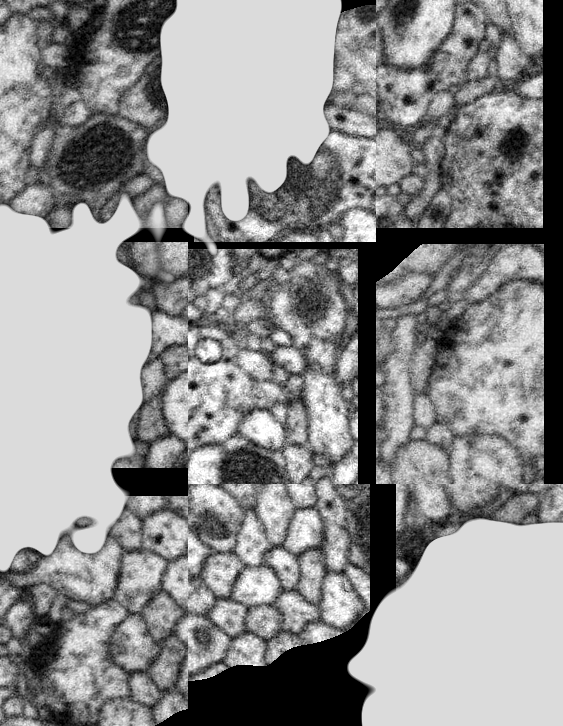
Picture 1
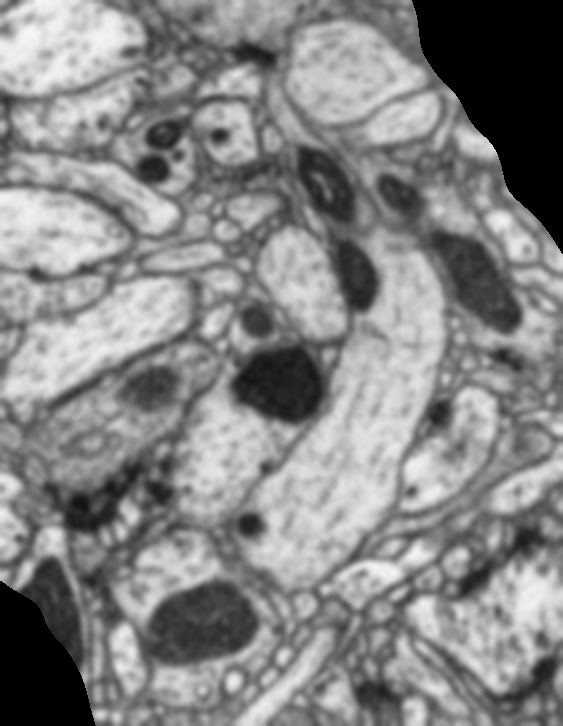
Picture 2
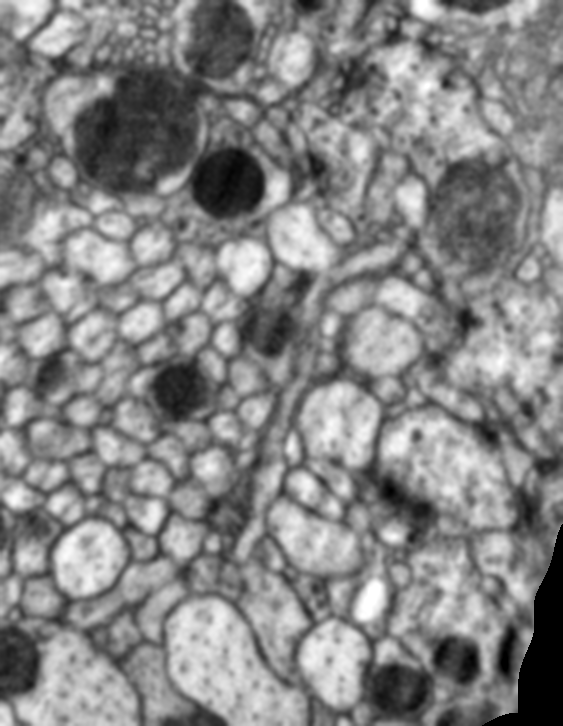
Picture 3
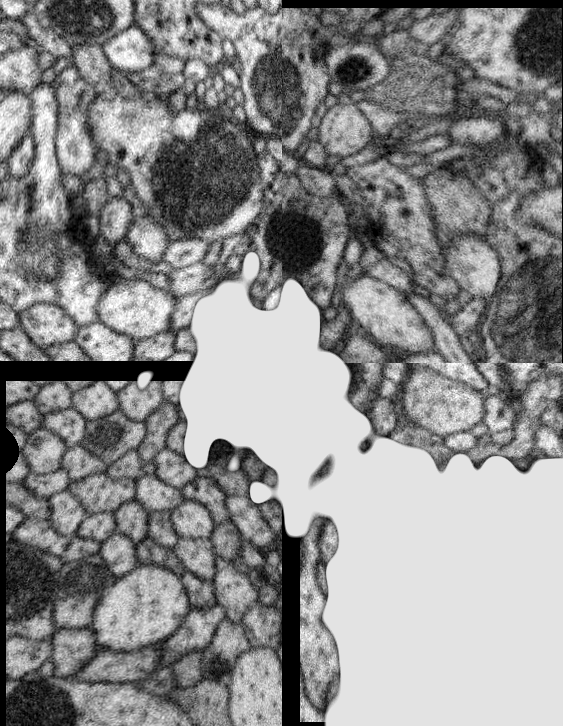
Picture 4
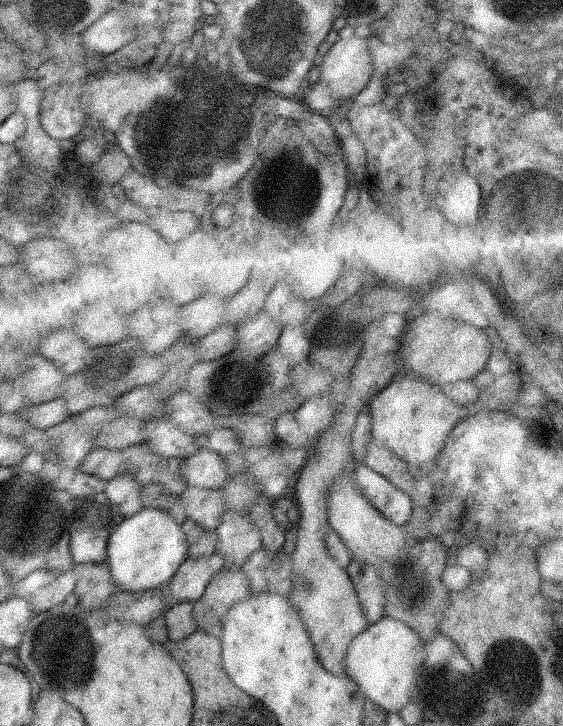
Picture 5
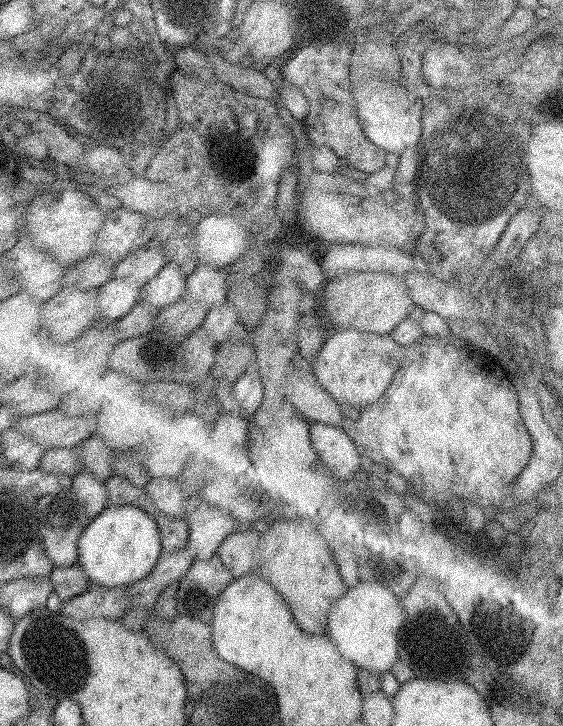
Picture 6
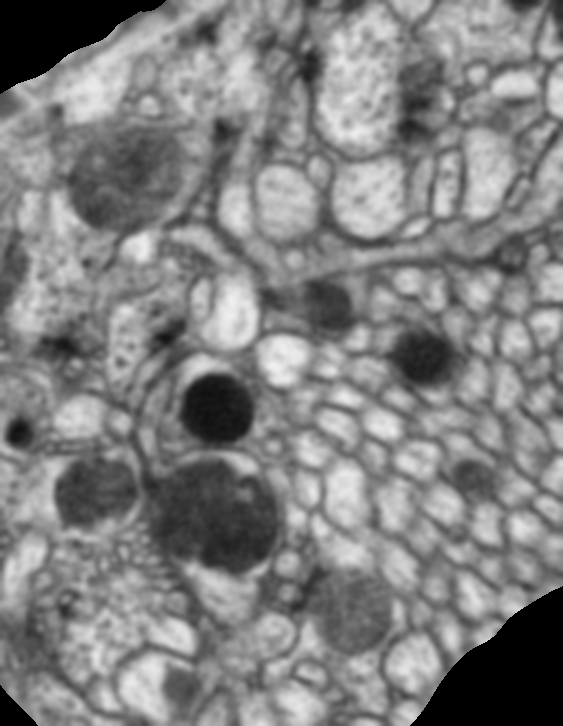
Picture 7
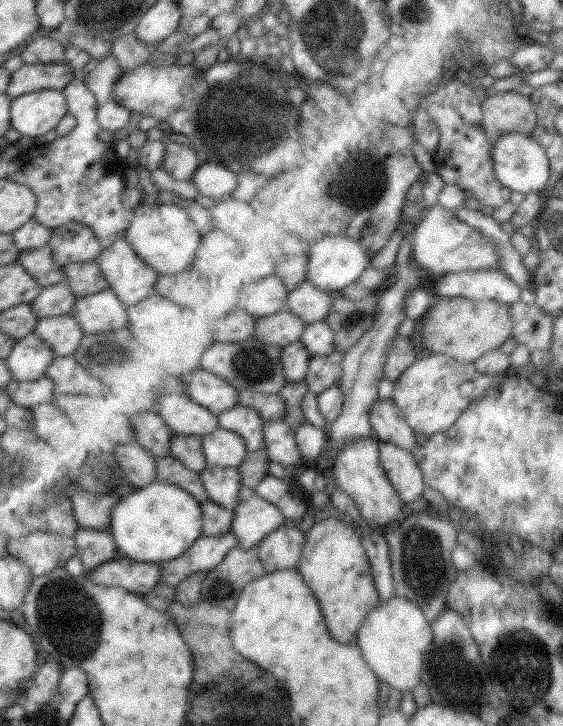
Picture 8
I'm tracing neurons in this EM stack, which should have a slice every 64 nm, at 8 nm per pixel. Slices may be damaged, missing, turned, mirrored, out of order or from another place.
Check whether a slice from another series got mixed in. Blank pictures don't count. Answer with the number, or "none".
2

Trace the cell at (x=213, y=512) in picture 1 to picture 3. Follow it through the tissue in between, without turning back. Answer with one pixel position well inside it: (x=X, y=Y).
(x=56, y=380)

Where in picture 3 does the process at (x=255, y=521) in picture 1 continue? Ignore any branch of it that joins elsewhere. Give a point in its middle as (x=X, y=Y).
(x=20, y=406)

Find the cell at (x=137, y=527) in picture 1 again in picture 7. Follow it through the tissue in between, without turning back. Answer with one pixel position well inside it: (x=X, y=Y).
(x=372, y=452)

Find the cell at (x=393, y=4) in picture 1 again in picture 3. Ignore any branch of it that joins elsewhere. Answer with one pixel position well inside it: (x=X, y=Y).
(x=411, y=200)

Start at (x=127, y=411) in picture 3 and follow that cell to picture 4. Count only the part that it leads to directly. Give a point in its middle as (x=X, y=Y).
(x=178, y=471)

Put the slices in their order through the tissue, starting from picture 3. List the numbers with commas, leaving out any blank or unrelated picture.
3, 7, 5, 4, 8, 6, 1

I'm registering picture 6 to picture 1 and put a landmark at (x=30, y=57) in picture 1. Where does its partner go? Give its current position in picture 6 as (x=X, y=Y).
(x=478, y=496)

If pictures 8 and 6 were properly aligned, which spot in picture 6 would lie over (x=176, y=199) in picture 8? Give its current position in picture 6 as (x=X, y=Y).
(x=76, y=186)

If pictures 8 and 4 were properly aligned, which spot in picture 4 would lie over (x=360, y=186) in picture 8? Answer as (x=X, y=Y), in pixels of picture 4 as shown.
(x=297, y=251)

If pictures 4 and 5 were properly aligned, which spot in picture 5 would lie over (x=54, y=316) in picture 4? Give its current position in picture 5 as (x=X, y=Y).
(x=46, y=250)

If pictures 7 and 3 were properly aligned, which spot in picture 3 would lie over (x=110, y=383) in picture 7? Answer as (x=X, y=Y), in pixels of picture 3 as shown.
(x=304, y=104)

